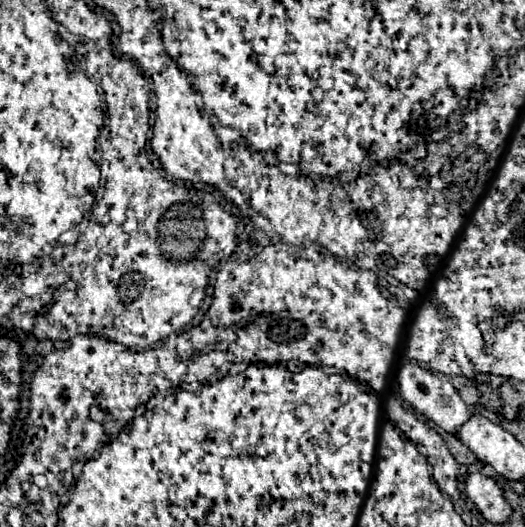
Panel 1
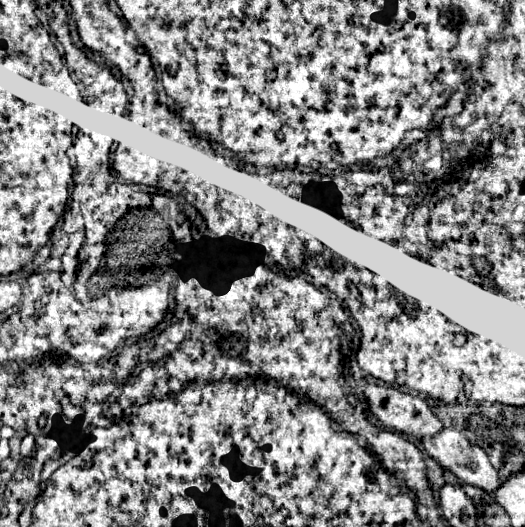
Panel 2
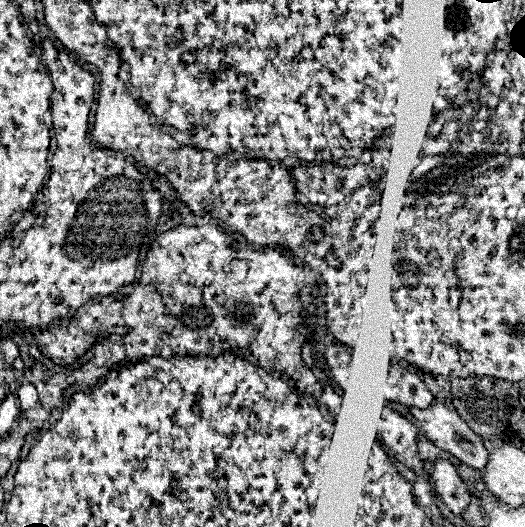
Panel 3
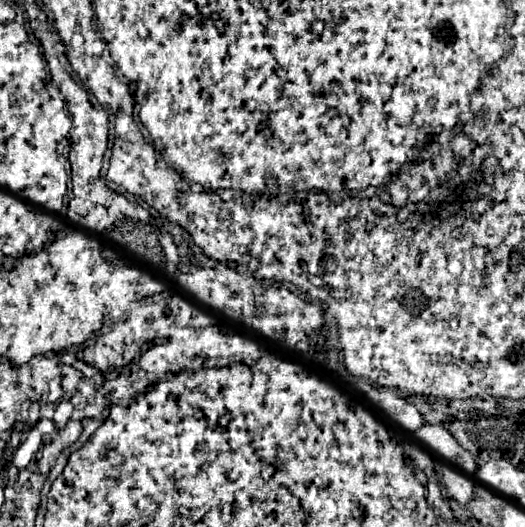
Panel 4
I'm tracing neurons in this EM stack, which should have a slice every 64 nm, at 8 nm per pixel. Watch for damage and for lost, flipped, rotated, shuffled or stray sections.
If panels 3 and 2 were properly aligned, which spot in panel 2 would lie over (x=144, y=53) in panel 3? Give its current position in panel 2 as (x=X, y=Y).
(x=173, y=62)

